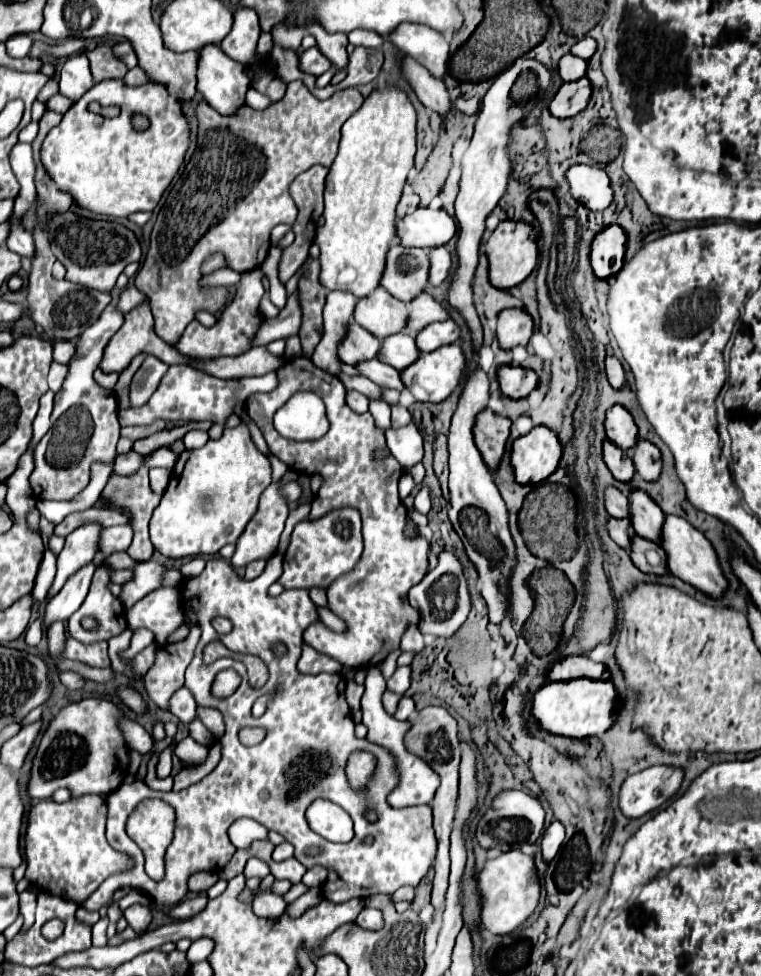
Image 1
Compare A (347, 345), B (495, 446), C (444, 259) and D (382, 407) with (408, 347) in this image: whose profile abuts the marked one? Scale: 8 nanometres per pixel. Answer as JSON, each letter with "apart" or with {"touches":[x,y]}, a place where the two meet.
{"A":{"touches":[378,350]},"B":"apart","C":"apart","D":"apart"}

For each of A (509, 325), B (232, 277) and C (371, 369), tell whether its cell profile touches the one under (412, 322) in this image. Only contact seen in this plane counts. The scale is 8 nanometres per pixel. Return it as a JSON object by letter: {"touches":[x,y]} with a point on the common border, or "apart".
{"A":"apart","B":"apart","C":"apart"}

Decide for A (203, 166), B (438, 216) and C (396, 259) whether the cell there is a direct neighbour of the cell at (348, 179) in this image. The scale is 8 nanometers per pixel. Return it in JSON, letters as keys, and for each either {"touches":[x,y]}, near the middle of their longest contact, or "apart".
{"A":{"touches":[340,132]},"B":{"touches":[395,230]},"C":{"touches":[384,264]}}

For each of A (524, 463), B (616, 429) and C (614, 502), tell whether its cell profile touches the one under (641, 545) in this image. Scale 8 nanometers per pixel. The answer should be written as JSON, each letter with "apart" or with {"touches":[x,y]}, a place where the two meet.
{"A":"apart","B":"apart","C":"apart"}

